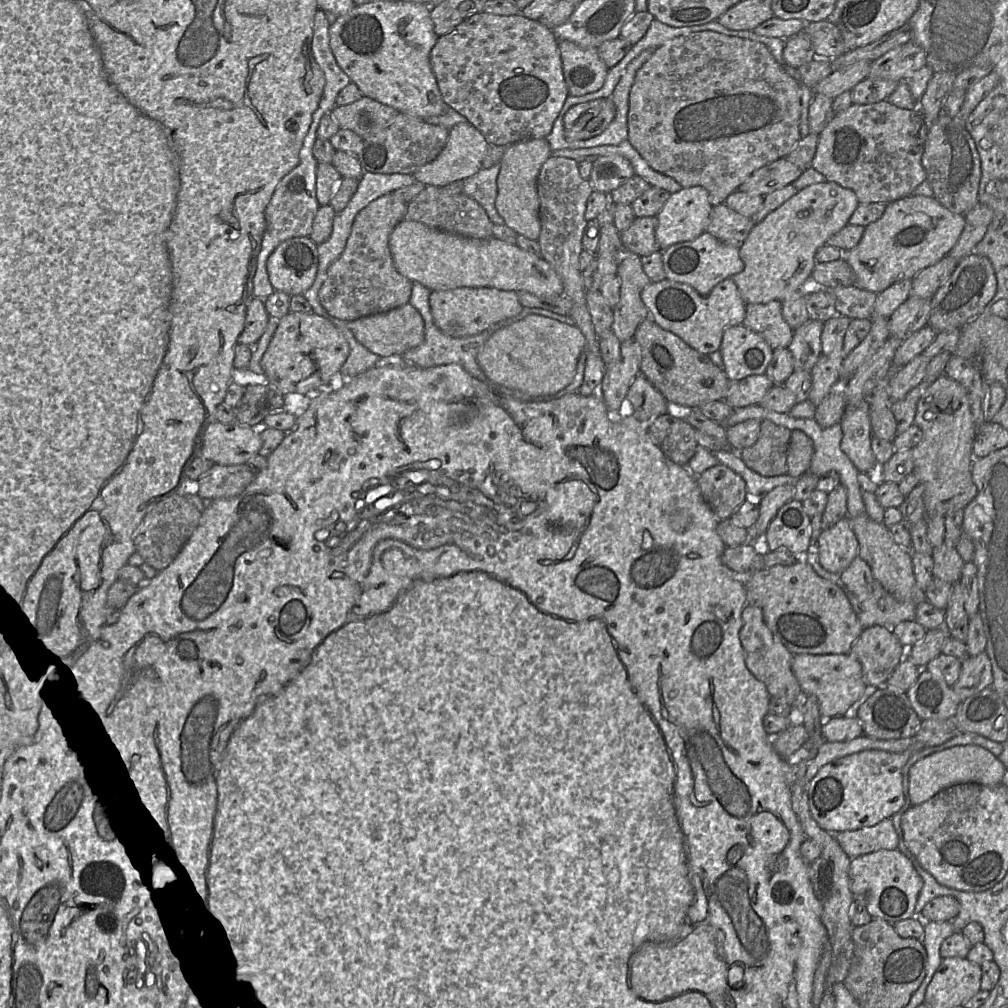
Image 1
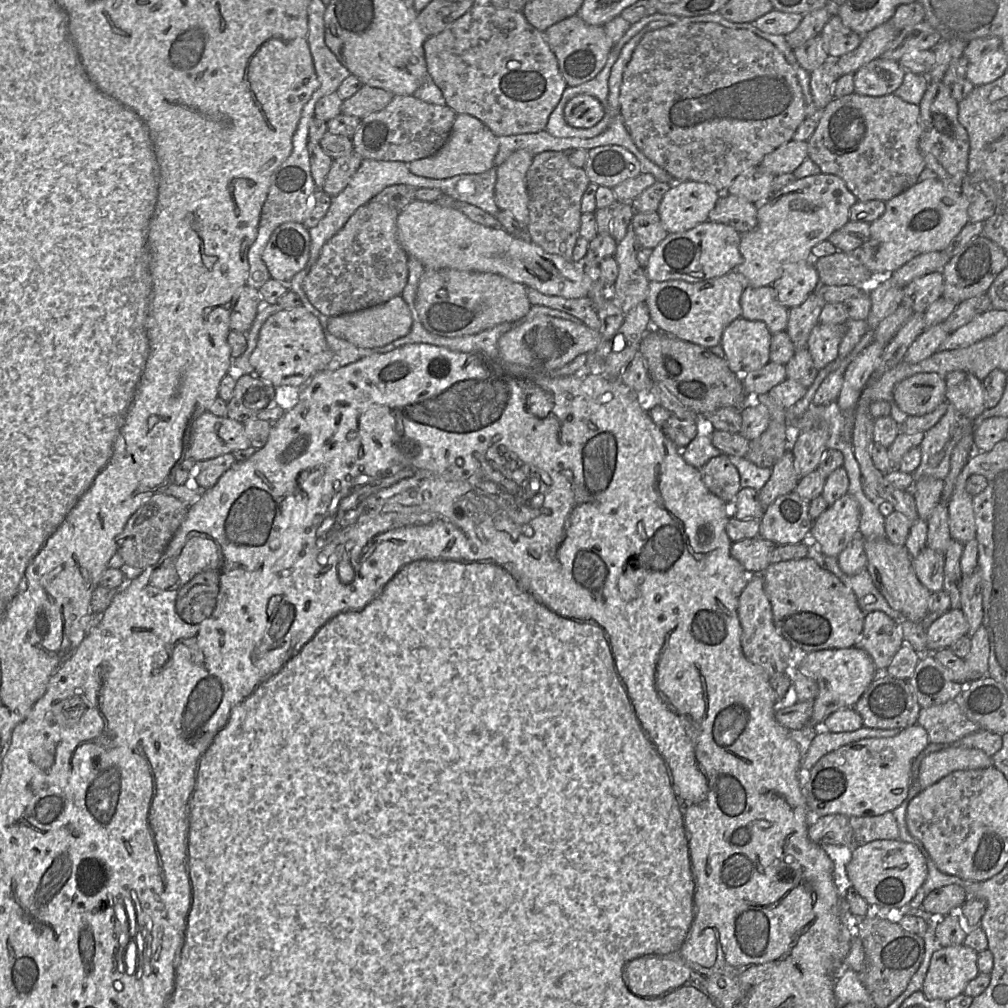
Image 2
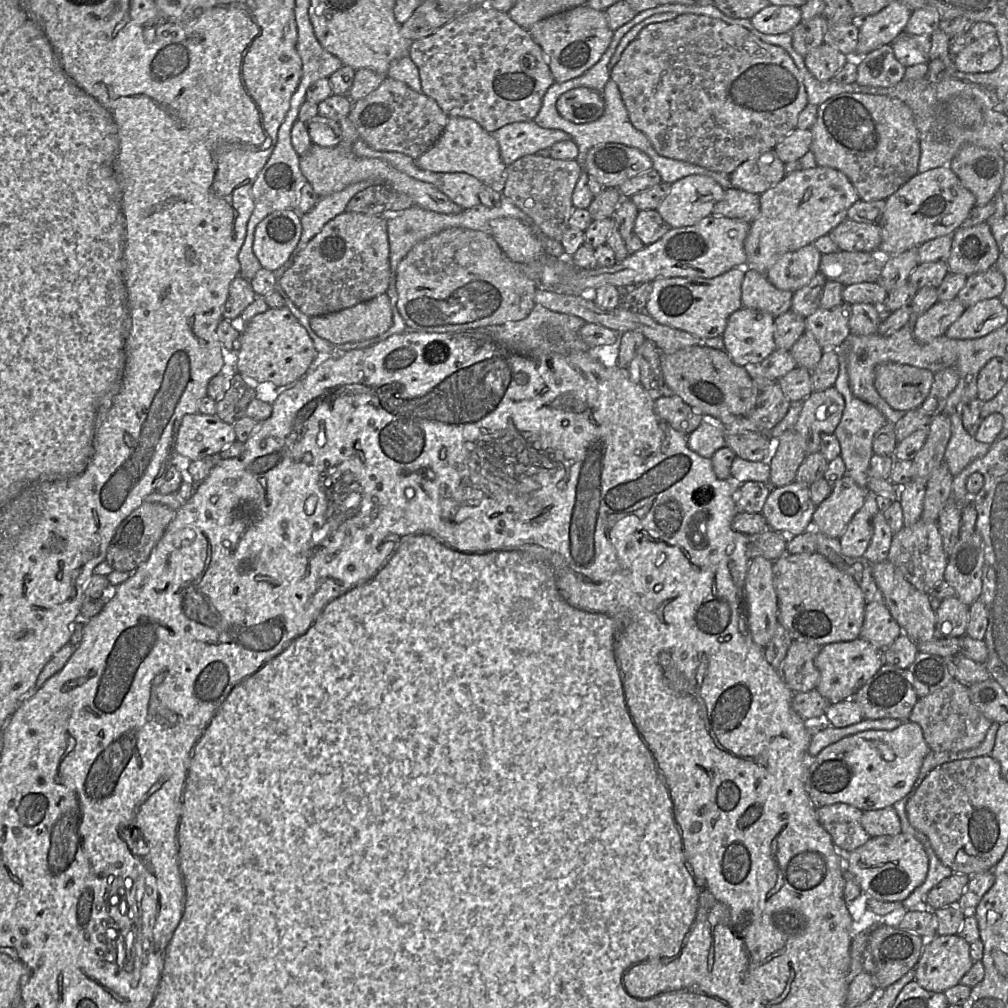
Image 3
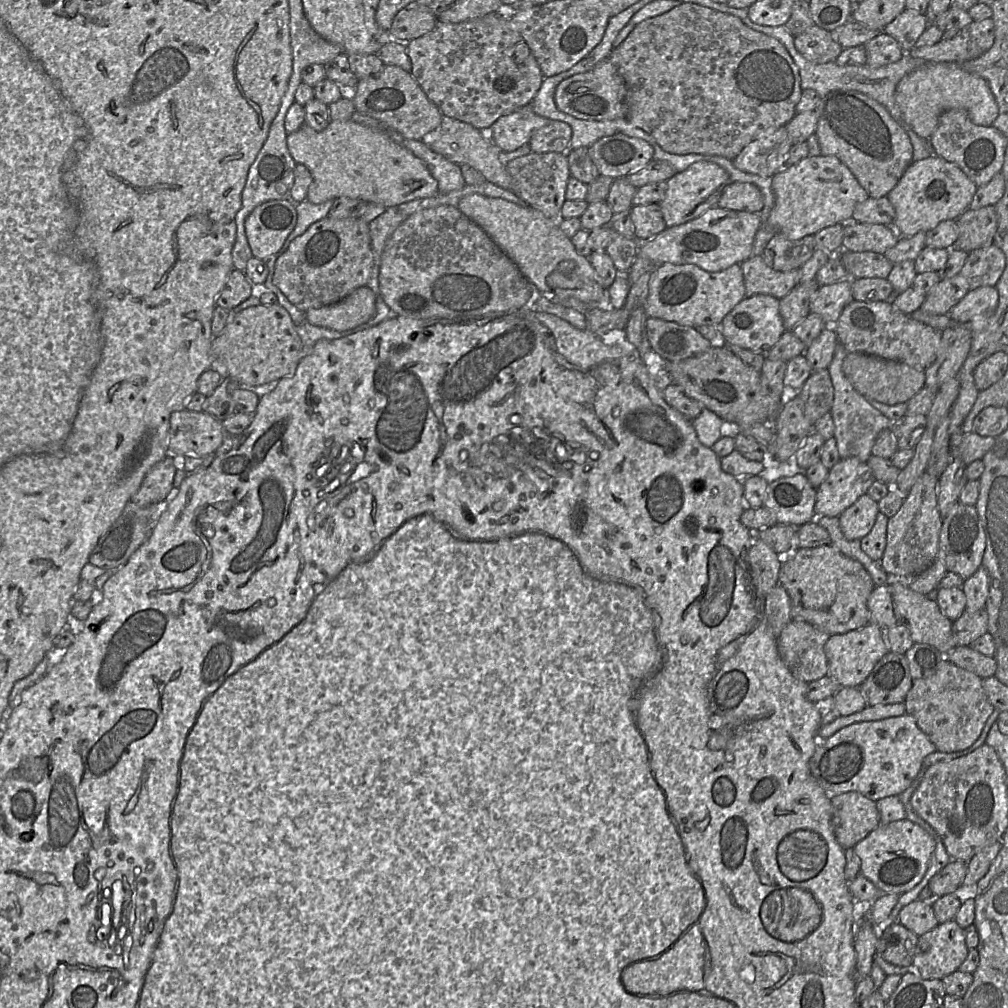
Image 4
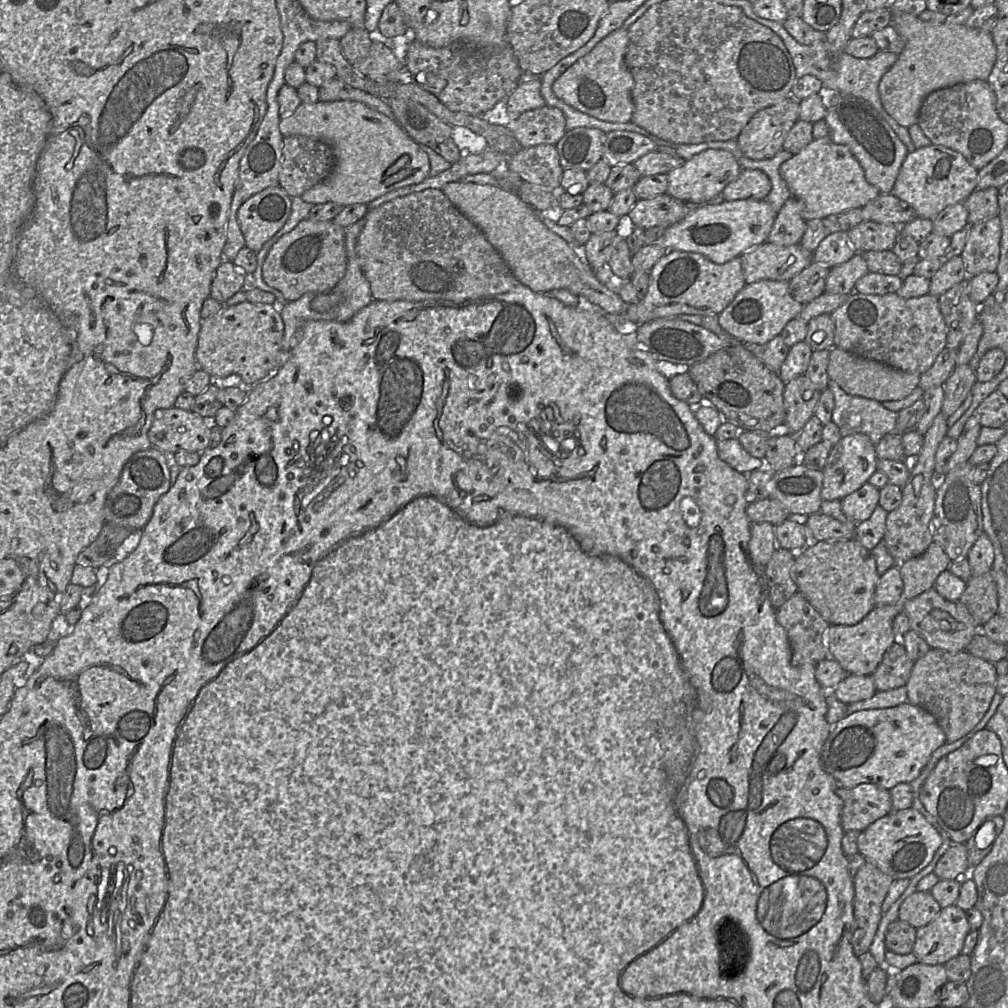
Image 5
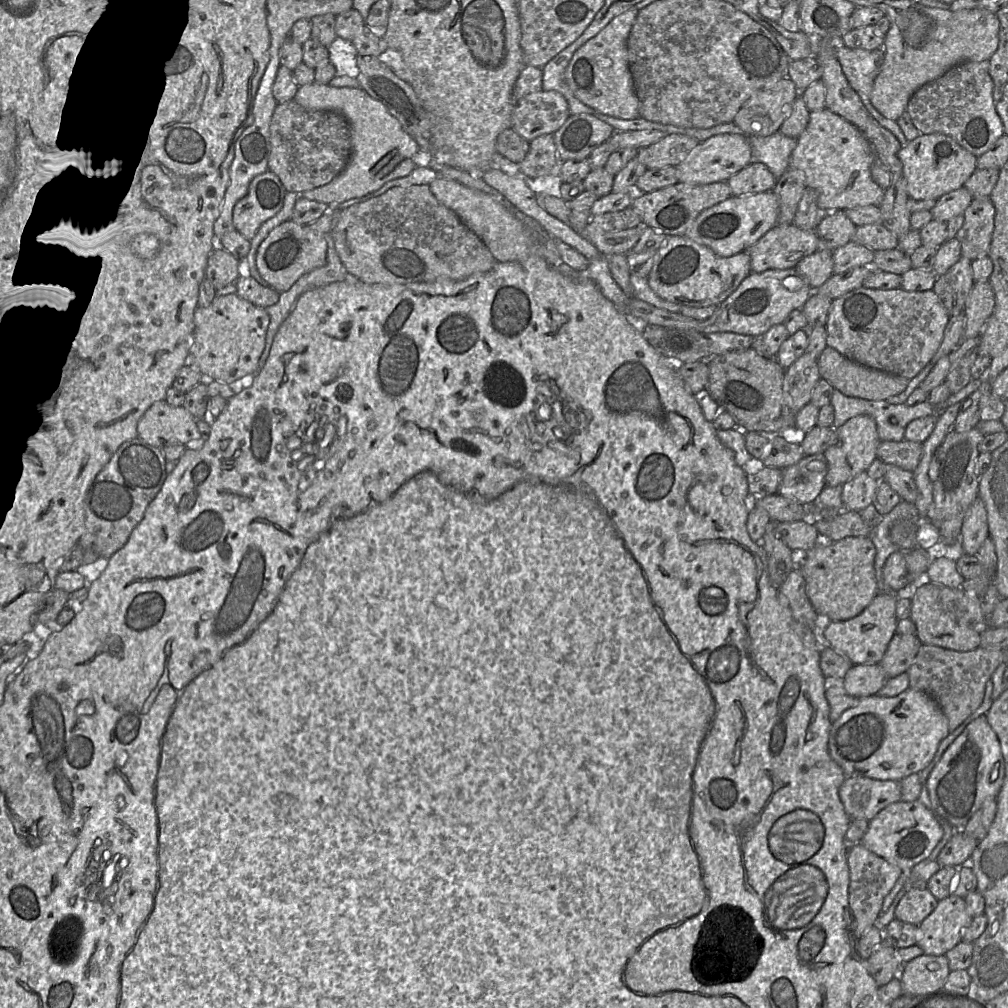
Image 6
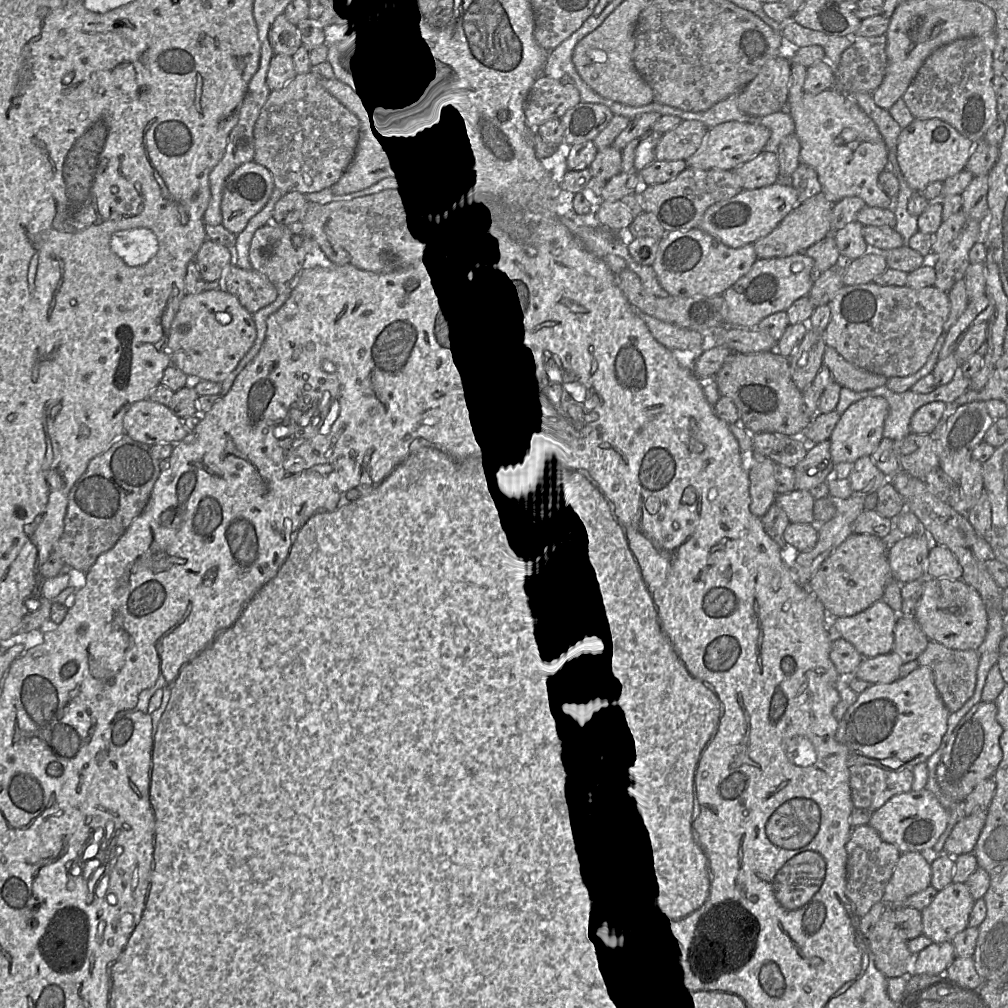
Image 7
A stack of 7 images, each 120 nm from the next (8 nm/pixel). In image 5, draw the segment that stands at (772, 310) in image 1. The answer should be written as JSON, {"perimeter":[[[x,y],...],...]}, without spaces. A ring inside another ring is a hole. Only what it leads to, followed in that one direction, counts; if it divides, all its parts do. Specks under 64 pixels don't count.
{"perimeter":[[[764,242],[763,244],[745,252],[740,257],[742,258],[746,284],[761,280],[790,282],[793,277],[813,262],[814,253],[804,249],[801,244],[782,246],[770,242]]]}

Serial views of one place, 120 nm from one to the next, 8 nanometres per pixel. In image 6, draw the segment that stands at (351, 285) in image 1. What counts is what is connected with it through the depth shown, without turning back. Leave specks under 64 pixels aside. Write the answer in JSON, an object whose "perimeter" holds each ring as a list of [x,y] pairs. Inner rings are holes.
{"perimeter":[[[285,221],[275,227],[261,242],[255,257],[256,268],[261,278],[271,288],[285,292],[305,273],[319,268],[326,263],[327,239],[323,233],[313,230],[308,225],[294,221]]]}

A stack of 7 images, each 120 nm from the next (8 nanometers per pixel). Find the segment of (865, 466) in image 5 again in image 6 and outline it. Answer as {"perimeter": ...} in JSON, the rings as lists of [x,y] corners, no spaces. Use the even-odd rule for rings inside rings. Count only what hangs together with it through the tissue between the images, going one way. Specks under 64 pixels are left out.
{"perimeter":[[[856,416],[845,424],[835,429],[836,441],[825,452],[828,464],[826,474],[827,486],[842,486],[859,473],[867,471],[873,461],[878,457],[877,450],[881,443],[877,426],[873,418],[869,416]]]}

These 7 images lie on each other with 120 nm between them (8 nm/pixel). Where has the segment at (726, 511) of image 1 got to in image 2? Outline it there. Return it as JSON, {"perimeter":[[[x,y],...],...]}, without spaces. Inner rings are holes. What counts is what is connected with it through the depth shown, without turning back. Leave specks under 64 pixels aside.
{"perimeter":[[[726,454],[711,458],[700,472],[703,483],[712,494],[728,505],[734,502],[741,490],[740,474]]]}

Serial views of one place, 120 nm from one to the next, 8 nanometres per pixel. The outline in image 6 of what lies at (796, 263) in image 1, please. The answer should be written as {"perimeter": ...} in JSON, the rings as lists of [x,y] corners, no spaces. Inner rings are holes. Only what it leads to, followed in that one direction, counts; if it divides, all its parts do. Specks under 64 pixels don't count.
{"perimeter":[[[828,108],[811,111],[809,123],[797,139],[797,146],[789,158],[789,166],[801,170],[806,178],[806,187],[818,192],[818,206],[822,210],[847,210],[855,207],[880,205],[884,190],[871,176],[871,167],[876,155],[864,135],[852,124]]]}

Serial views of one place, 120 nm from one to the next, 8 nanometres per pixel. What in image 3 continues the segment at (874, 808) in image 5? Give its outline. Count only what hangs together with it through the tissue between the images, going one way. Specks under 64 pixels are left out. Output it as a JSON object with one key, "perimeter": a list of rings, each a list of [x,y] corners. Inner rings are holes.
{"perimeter":[[[846,803],[817,807],[820,824],[842,853],[852,852],[871,838],[861,824],[862,814],[863,811]]]}

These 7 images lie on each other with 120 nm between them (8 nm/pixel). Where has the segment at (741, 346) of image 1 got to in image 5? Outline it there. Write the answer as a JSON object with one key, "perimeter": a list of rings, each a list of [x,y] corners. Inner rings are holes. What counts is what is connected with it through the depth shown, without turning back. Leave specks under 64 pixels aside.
{"perimeter":[[[761,280],[746,284],[734,300],[719,314],[718,321],[728,334],[739,342],[745,345],[764,344],[780,335],[786,324],[800,315],[803,307],[803,304],[792,297],[789,291],[789,282]]]}

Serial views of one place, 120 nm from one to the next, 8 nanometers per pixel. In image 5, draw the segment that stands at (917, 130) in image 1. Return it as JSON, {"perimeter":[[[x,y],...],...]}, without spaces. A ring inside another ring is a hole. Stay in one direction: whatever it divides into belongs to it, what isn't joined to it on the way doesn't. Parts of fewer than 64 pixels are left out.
{"perimeter":[[[824,91],[824,105],[827,110],[824,121],[829,128],[831,140],[849,148],[863,168],[867,181],[876,187],[880,194],[892,194],[897,175],[909,151],[886,119],[869,102],[841,92]]]}

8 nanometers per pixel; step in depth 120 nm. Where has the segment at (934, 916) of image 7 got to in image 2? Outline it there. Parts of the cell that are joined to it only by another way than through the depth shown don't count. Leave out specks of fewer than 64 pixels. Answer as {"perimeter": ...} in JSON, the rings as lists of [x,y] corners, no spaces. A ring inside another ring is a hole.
{"perimeter":[[[964,945],[939,947],[932,955],[921,992],[929,1000],[944,1001],[962,994],[966,985],[979,974],[977,954]]]}

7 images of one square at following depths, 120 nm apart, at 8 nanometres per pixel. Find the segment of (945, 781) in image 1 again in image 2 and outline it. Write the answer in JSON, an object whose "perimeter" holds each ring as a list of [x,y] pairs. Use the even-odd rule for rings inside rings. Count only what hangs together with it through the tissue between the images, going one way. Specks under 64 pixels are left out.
{"perimeter":[[[946,748],[926,756],[919,769],[920,789],[926,789],[943,777],[957,770],[984,769],[993,766],[992,759],[984,751],[977,748]]]}

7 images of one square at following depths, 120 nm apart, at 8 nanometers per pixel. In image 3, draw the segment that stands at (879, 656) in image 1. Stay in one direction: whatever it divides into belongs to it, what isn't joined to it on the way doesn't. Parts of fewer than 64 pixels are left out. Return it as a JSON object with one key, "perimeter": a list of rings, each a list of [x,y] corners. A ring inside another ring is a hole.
{"perimeter":[[[884,602],[867,603],[860,637],[884,651],[903,632]]]}

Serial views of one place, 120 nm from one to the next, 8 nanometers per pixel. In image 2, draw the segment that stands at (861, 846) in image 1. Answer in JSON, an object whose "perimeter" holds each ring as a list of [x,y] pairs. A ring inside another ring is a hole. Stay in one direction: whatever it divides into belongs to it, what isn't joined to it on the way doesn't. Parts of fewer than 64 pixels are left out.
{"perimeter":[[[892,812],[878,816],[857,816],[850,818],[854,844],[864,845],[876,840],[899,839],[899,828]]]}

